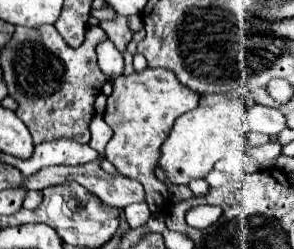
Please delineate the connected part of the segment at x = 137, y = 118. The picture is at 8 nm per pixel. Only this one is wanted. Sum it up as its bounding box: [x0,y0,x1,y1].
[105,68,201,212]

